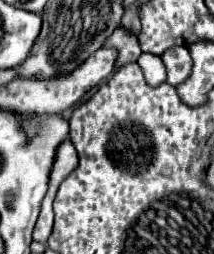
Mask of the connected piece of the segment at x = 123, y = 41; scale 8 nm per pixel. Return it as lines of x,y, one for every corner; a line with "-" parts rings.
118,25
114,29
114,35
110,35
110,39
106,39
106,43
102,47
110,47
110,49
116,49
118,57
114,61
114,69
120,69
124,67
126,63
132,63
140,57
140,43
138,43
138,37
134,31
130,29
124,29
122,25

